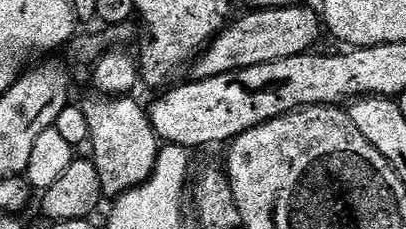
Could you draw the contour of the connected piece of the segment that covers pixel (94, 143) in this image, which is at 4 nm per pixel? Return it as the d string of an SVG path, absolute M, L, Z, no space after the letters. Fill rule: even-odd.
M115 96L110 100L99 100L103 102L82 103L81 106L83 115L87 117L89 132L91 133L89 146L90 149L95 149L93 161L97 168L97 176L101 176L101 188L104 195L111 200L148 182L159 159L161 140L155 135L150 113L145 109L145 106L139 102L134 102L133 99L134 97L131 96Z

